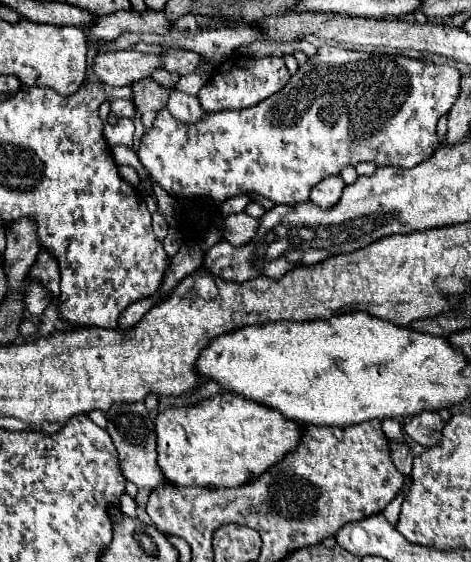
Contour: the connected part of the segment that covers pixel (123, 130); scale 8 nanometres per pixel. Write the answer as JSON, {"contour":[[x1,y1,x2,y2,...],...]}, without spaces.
{"contour":[[120,119,116,127,104,127,104,137,108,145,132,147,132,135,134,135,132,119]]}

